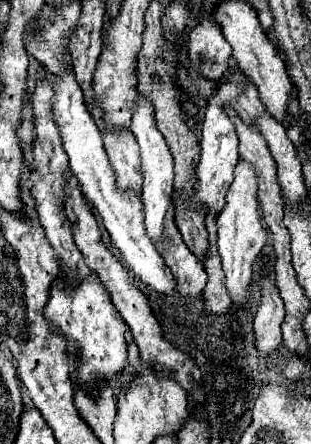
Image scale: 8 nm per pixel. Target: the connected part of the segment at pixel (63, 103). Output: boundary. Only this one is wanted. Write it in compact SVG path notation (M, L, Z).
M67 73L65 77L53 77L53 89L55 89L53 107L55 107L55 117L57 117L57 123L61 129L61 137L63 137L63 147L69 155L71 173L77 177L87 203L99 213L99 217L101 217L105 229L109 231L113 245L119 249L125 265L137 277L141 277L141 281L145 281L149 287L153 287L157 293L173 295L173 287L175 287L173 273L165 265L163 257L157 253L155 245L151 243L151 239L147 237L145 227L143 227L141 197L137 197L133 193L117 193L115 173L107 159L107 153L103 147L103 137L93 121L91 111L85 105L83 91L81 91L79 83L75 81L73 73Z

